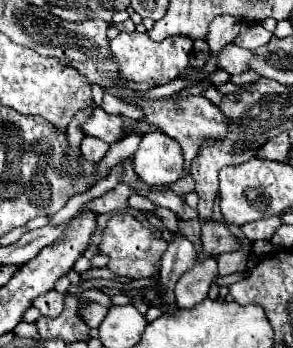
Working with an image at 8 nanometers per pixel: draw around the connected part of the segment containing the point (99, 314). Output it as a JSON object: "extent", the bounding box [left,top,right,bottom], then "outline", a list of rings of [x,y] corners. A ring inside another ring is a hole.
{"extent":[79,302,107,328],"outline":[[[89,302],[89,304],[87,304],[85,308],[81,308],[79,312],[81,312],[83,320],[85,320],[85,322],[87,322],[91,328],[97,328],[97,326],[103,322],[103,318],[105,318],[107,308],[105,308],[105,306],[101,306],[101,304]]]}

